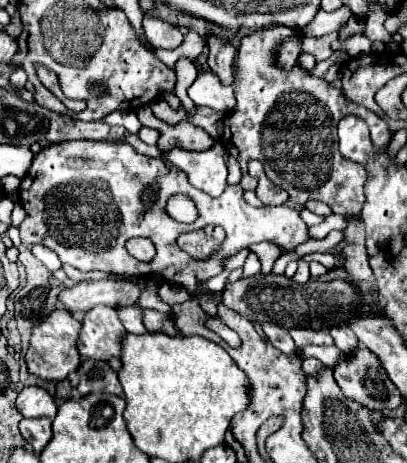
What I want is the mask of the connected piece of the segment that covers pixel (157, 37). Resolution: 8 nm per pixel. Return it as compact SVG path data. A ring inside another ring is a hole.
M152 16L152 18L144 18L142 22L144 26L144 34L146 40L154 46L154 48L166 48L166 50L174 50L180 46L180 32L166 20Z

